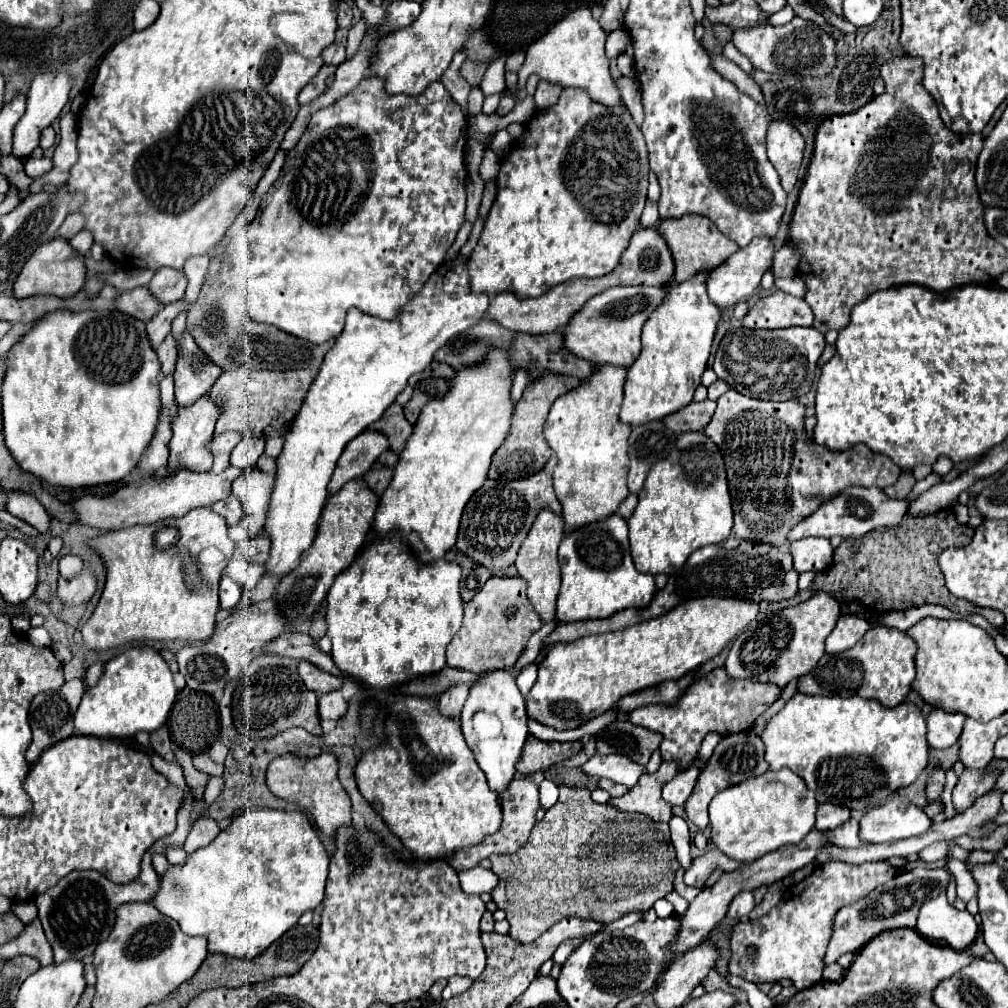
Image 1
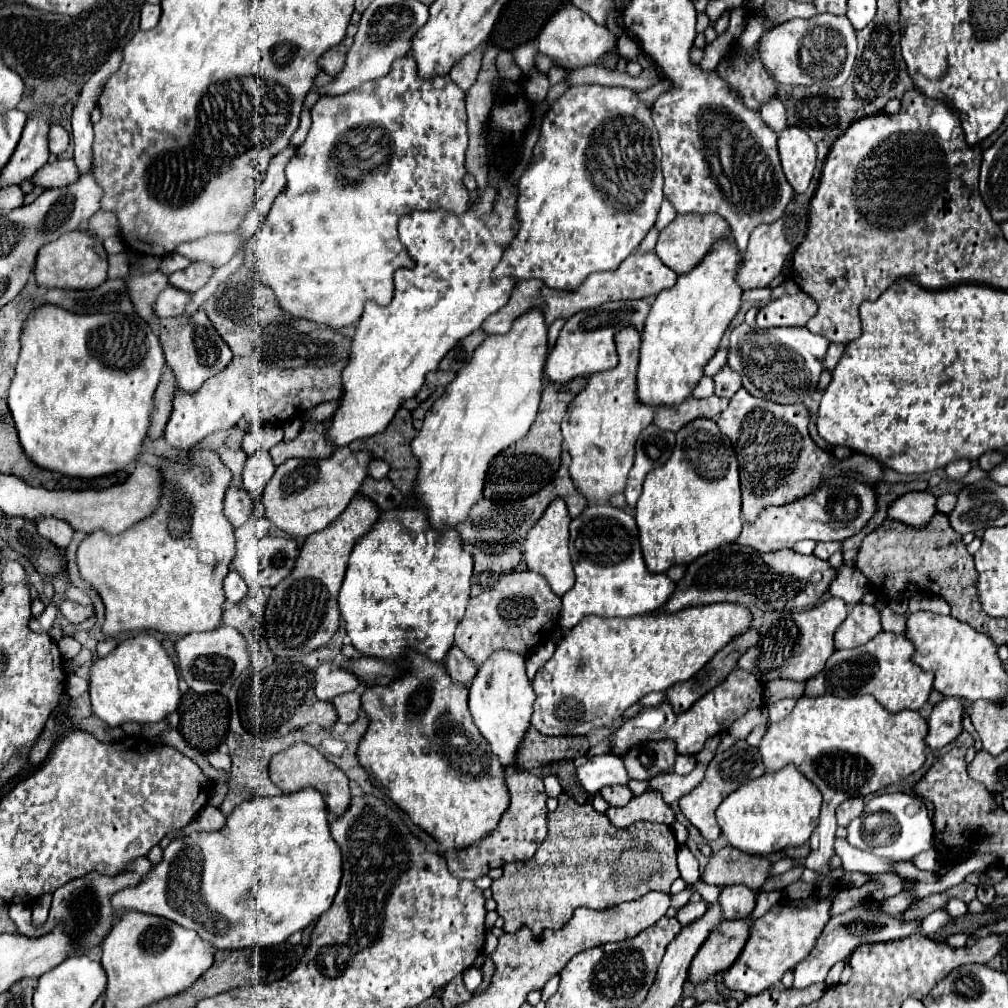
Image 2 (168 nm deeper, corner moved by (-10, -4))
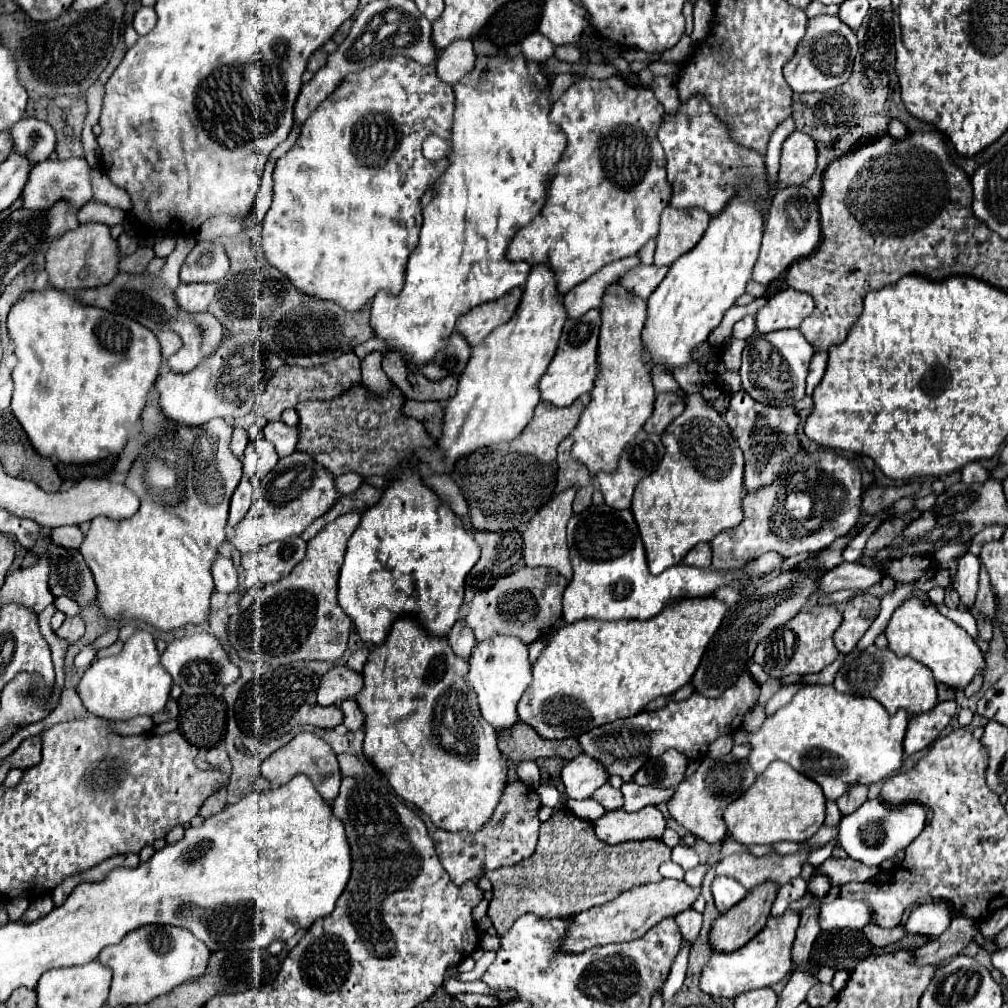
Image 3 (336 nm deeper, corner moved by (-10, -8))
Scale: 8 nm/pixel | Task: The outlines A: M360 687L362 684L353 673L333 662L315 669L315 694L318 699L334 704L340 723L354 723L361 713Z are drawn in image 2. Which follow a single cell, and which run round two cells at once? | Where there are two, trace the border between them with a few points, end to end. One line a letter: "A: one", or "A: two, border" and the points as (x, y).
A: two, border (359, 689), (338, 694), (330, 701)

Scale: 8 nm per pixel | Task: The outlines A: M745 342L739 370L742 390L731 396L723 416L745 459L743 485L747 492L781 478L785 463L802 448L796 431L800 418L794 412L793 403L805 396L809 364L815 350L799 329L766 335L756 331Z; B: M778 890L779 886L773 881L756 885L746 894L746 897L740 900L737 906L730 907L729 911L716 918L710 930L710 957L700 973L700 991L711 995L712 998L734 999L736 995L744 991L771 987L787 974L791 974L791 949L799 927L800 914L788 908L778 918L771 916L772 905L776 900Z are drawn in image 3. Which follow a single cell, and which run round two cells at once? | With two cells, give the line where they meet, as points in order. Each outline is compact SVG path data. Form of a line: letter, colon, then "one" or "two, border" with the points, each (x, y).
A: two, border (742, 390), (762, 403), (776, 406), (792, 406)
B: two, border (771, 916), (761, 929), (734, 950), (711, 950)

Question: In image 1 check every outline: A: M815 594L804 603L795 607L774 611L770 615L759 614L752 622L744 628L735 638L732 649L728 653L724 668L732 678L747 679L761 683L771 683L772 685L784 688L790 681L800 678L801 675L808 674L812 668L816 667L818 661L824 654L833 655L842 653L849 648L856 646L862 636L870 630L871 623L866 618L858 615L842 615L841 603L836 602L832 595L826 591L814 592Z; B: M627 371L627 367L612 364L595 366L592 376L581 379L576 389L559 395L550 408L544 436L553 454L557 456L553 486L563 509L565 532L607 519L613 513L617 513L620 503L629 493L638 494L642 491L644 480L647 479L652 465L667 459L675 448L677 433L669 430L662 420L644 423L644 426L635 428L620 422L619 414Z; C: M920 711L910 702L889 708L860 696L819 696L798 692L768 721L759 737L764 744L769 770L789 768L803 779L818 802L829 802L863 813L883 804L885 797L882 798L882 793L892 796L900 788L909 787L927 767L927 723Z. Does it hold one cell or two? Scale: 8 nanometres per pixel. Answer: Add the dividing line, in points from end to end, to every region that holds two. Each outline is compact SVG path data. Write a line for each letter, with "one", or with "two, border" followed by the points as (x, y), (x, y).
A: two, border (841, 616), (824, 639), (825, 653)
B: two, border (632, 428), (627, 448), (629, 466), (626, 475), (626, 485), (629, 492)
C: one

